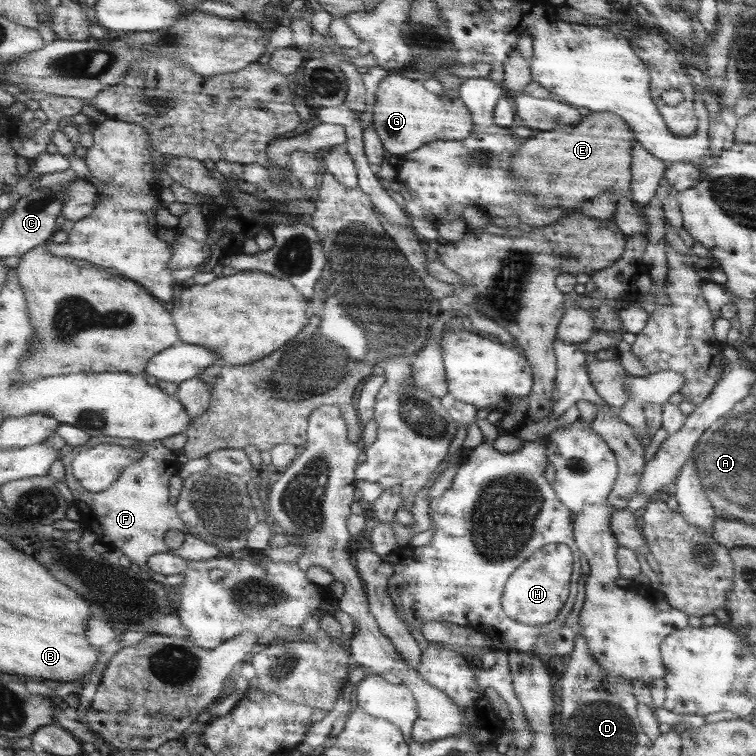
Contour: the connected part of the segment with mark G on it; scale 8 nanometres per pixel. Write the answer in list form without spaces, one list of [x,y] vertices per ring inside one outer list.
[[[390,71],[375,87],[372,126],[387,156],[401,158],[428,142],[456,140],[469,137],[473,129],[470,112],[457,95],[437,95],[429,92],[424,83]]]

